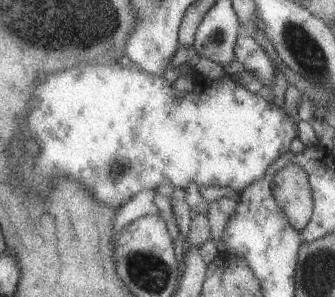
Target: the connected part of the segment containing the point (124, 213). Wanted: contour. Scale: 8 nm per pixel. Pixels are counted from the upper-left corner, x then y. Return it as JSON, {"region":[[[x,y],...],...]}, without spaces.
{"region":[[[152,189],[142,190],[131,196],[129,200],[115,210],[112,223],[112,241],[119,238],[118,233],[121,231],[121,228],[130,224],[133,220],[151,214],[159,215],[157,207],[153,204],[153,196],[155,196],[155,193],[157,193],[156,190]]]}

